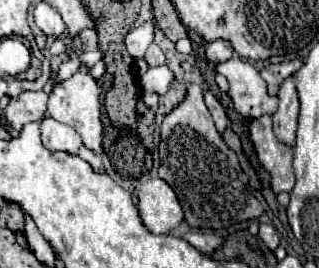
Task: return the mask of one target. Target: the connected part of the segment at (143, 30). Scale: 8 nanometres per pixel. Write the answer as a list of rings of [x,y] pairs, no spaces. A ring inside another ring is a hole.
[[[146,21],[126,35],[126,49],[134,59],[140,59],[152,41],[154,41],[154,23]]]

